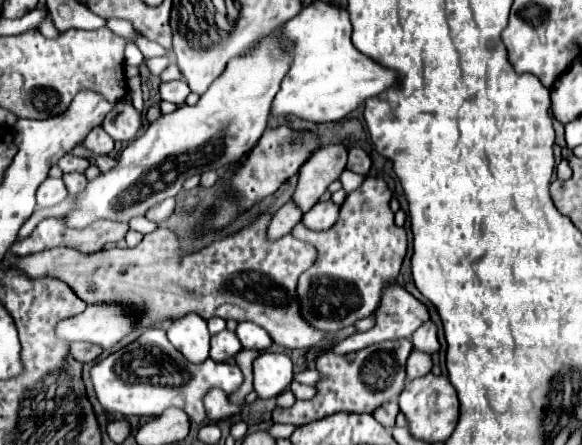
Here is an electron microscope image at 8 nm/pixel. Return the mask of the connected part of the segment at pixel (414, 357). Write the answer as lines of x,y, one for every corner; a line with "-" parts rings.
414,348
410,352
410,358
408,358
408,380
414,380
414,378
420,378
420,376
428,374
430,368
432,368
430,354
420,352
420,350

